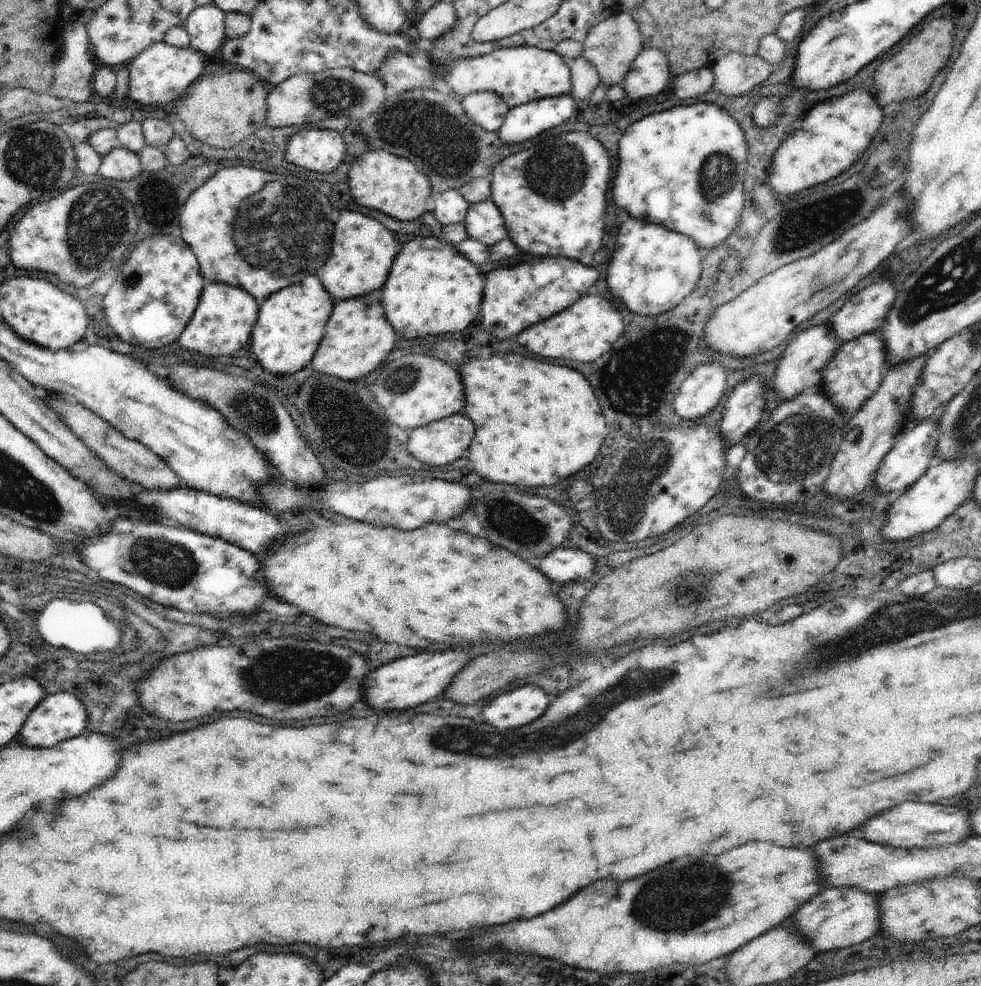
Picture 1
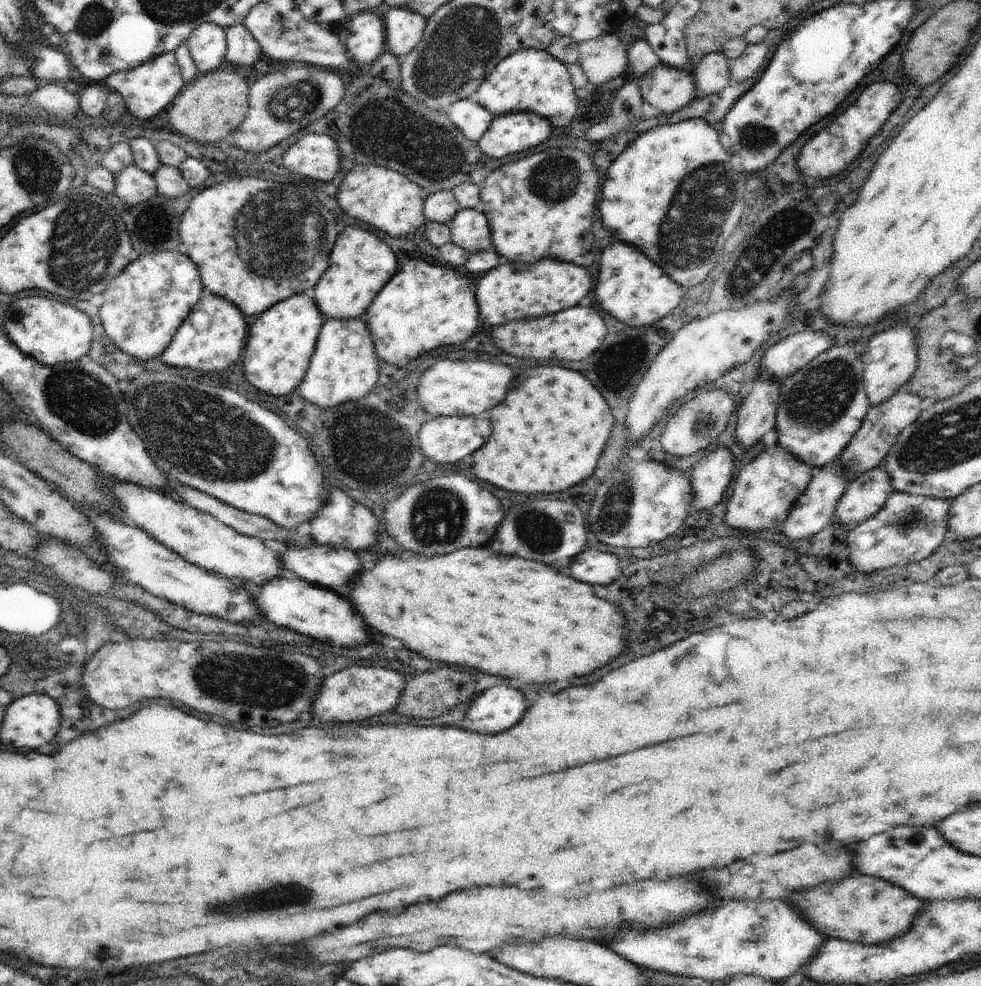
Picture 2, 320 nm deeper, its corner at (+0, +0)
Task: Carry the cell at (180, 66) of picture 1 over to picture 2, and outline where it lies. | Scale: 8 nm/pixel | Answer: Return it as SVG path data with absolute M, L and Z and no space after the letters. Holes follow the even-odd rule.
M175 52L160 54L156 59L144 62L133 70L114 73L102 83L108 90L118 92L124 98L126 111L142 121L150 120L162 111L168 110L174 98L177 98L186 87L182 80L182 72L179 72L176 63Z

